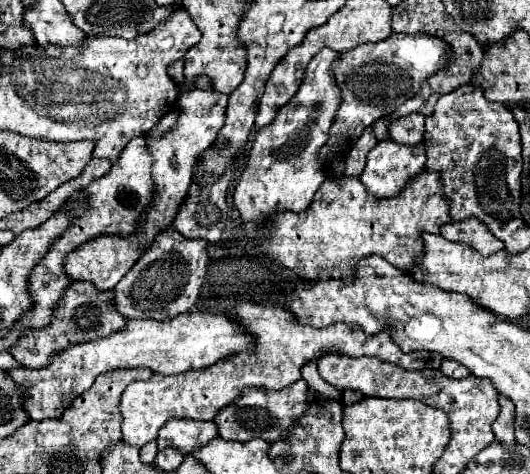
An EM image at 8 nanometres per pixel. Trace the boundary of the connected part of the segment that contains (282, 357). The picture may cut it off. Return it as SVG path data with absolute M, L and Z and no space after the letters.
M239 303L225 315L241 321L247 331L257 339L257 349L253 353L237 353L233 357L221 359L215 365L201 371L185 371L181 375L153 375L149 381L133 381L121 397L121 433L123 441L129 445L143 447L145 443L157 439L157 431L171 419L213 419L223 407L235 403L245 387L263 389L285 389L301 379L301 369L309 361L321 355L347 355L347 357L375 357L407 371L415 369L439 369L443 363L441 353L431 351L411 351L403 353L391 337L391 329L383 329L377 335L367 335L359 327L337 323L323 329L313 329L303 325L297 317L281 307L263 307L255 303Z

